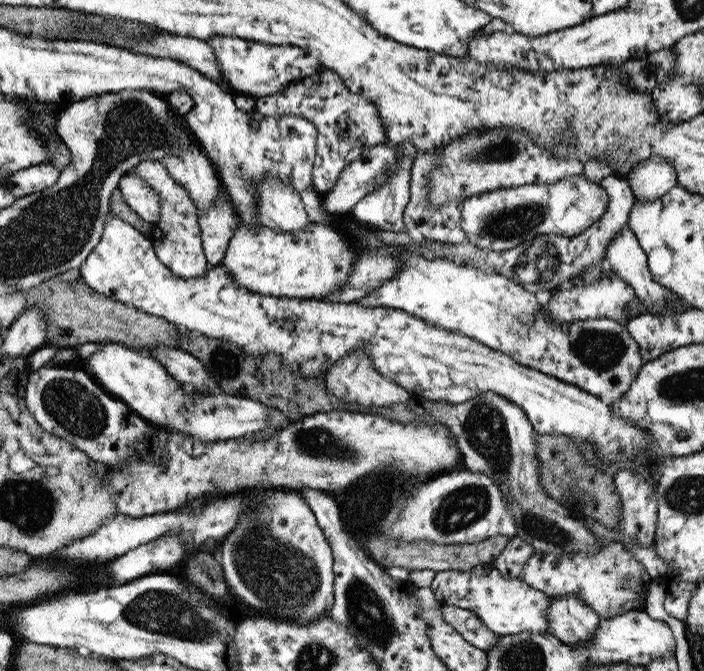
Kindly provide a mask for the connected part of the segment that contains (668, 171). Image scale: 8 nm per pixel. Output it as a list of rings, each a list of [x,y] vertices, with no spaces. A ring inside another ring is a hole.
[[[651,156],[639,162],[625,177],[640,202],[660,200],[664,194],[680,187],[673,166],[663,156]]]

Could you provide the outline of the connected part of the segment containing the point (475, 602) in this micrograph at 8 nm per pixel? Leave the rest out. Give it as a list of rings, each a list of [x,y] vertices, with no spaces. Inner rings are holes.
[[[475,566],[469,571],[440,571],[435,574],[431,585],[434,596],[443,605],[454,605],[458,608],[475,612],[482,622],[498,636],[508,636],[520,632],[546,634],[549,632],[548,607],[551,600],[544,592],[528,586],[517,578],[506,578],[494,568],[484,571],[483,566]]]

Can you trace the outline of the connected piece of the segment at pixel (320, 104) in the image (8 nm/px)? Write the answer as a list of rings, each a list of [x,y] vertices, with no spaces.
[[[323,66],[316,74],[289,84],[274,96],[257,98],[254,111],[269,117],[301,116],[314,123],[318,135],[311,185],[320,194],[330,192],[340,171],[350,162],[360,158],[369,148],[388,141],[375,104],[360,93],[330,92],[330,69]]]

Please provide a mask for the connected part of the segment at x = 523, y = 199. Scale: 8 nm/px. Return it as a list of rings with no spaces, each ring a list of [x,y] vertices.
[[[576,174],[563,178],[554,184],[527,184],[515,188],[506,188],[494,192],[478,193],[476,196],[461,202],[460,227],[466,233],[467,242],[480,250],[494,250],[502,252],[512,250],[522,243],[529,243],[540,234],[558,234],[566,238],[583,234],[600,216],[606,212],[610,197],[604,189],[600,189],[597,182],[588,182],[585,176]]]

